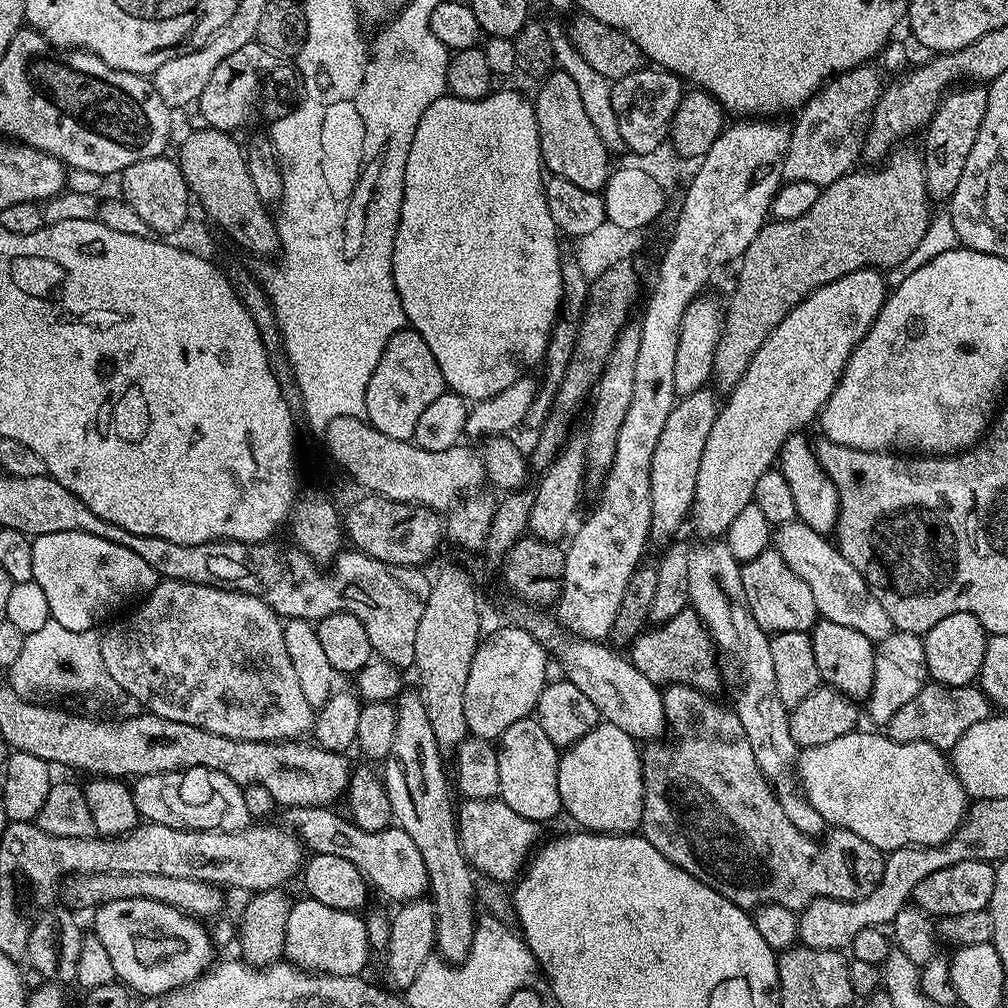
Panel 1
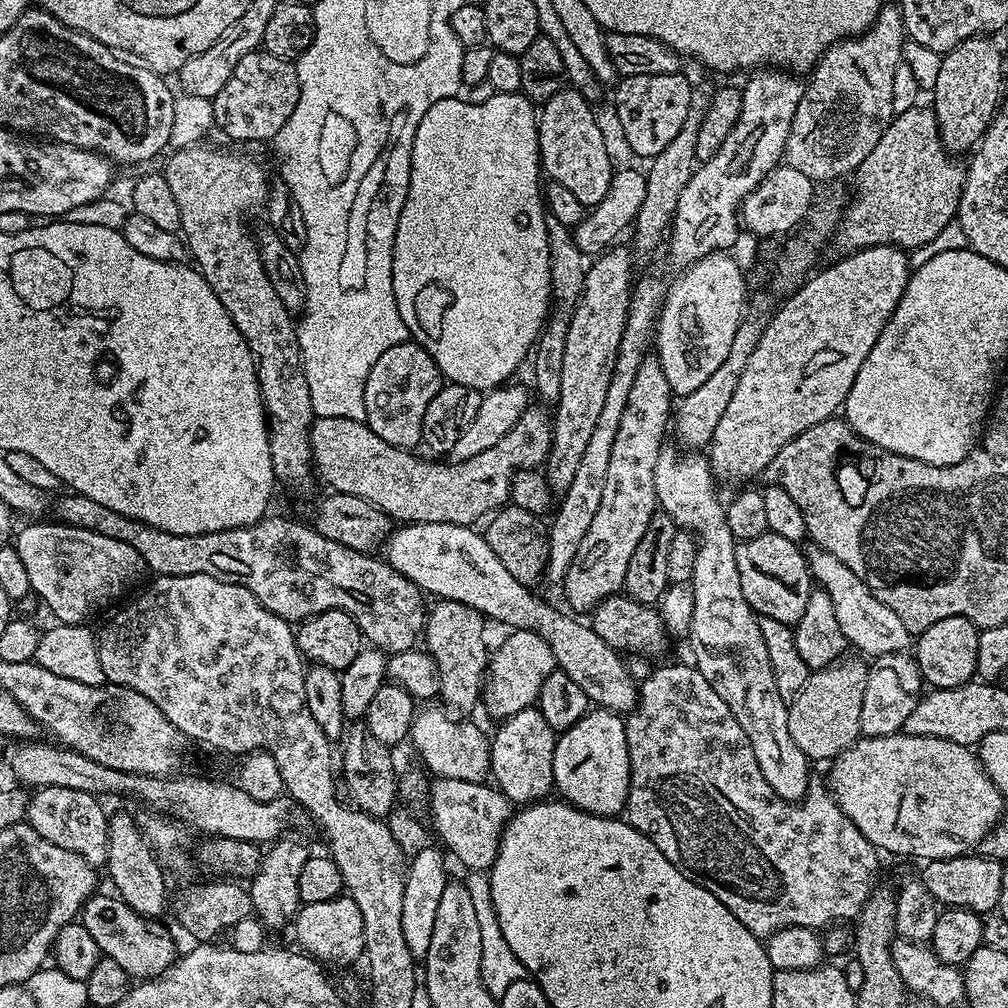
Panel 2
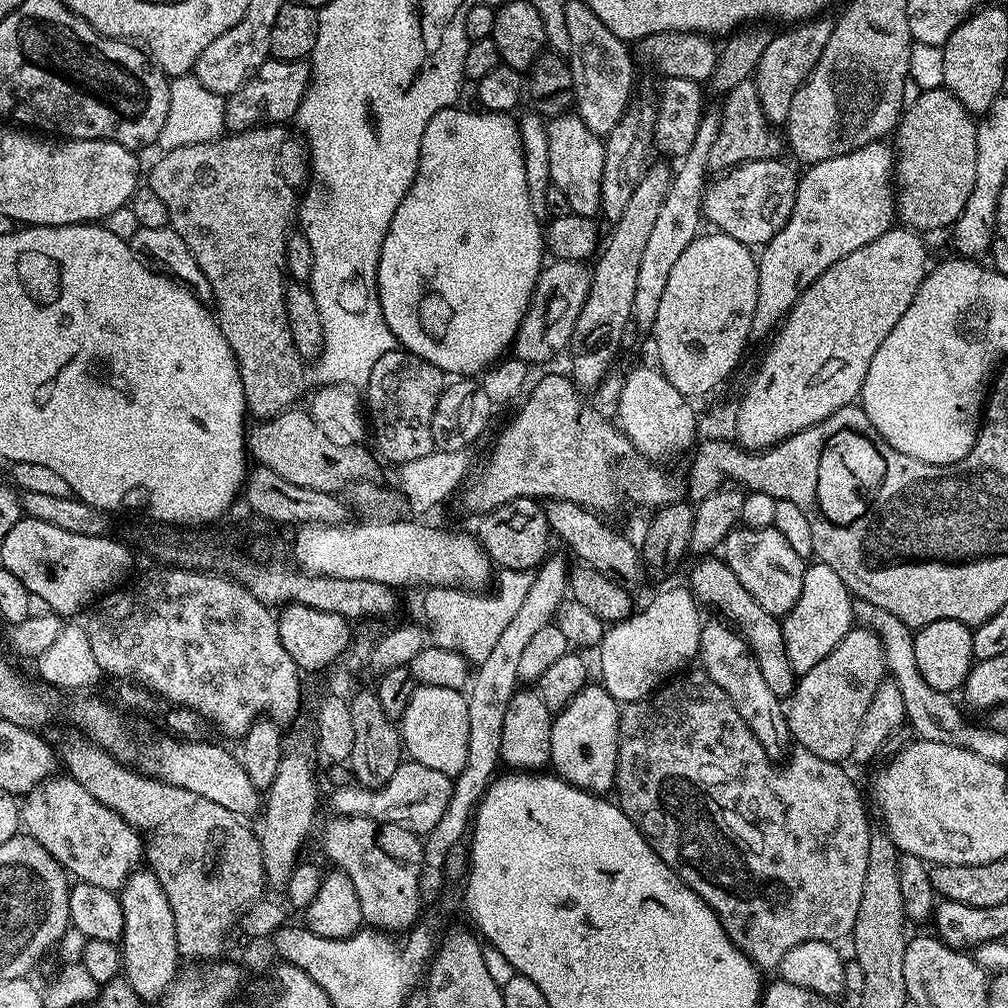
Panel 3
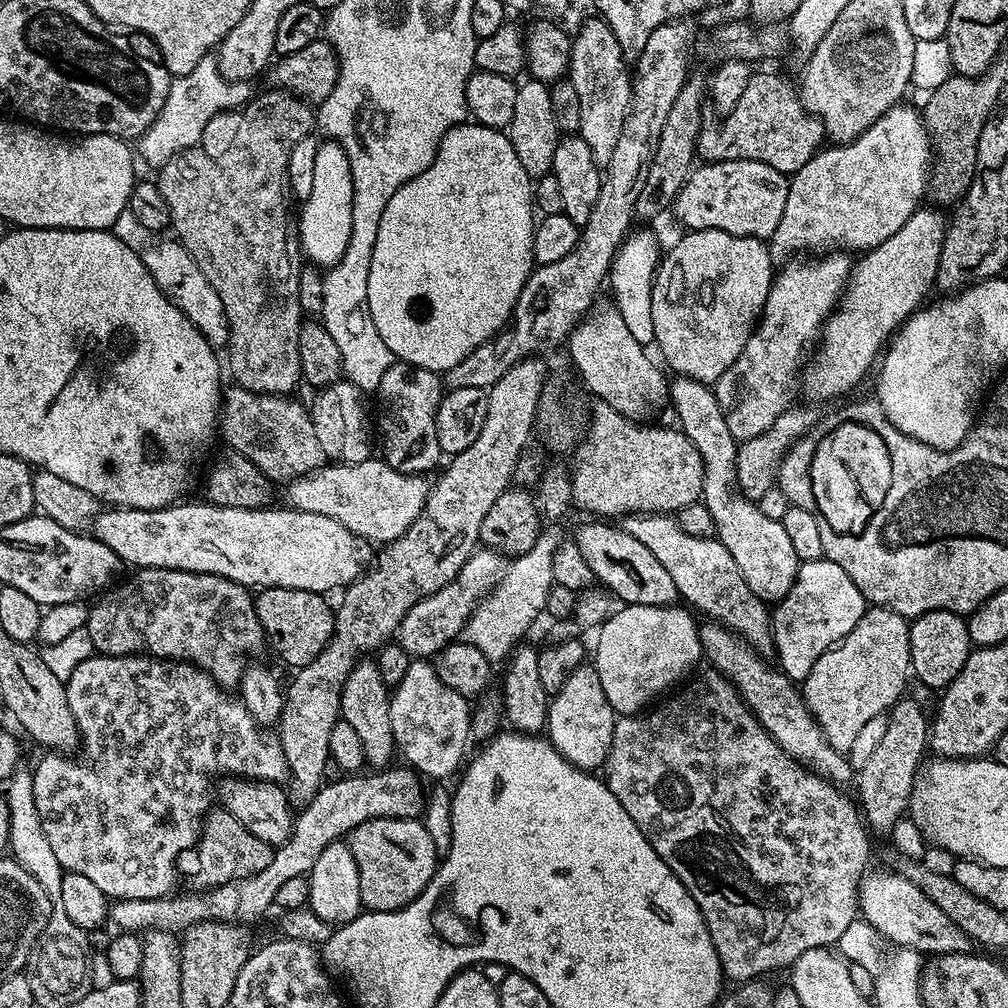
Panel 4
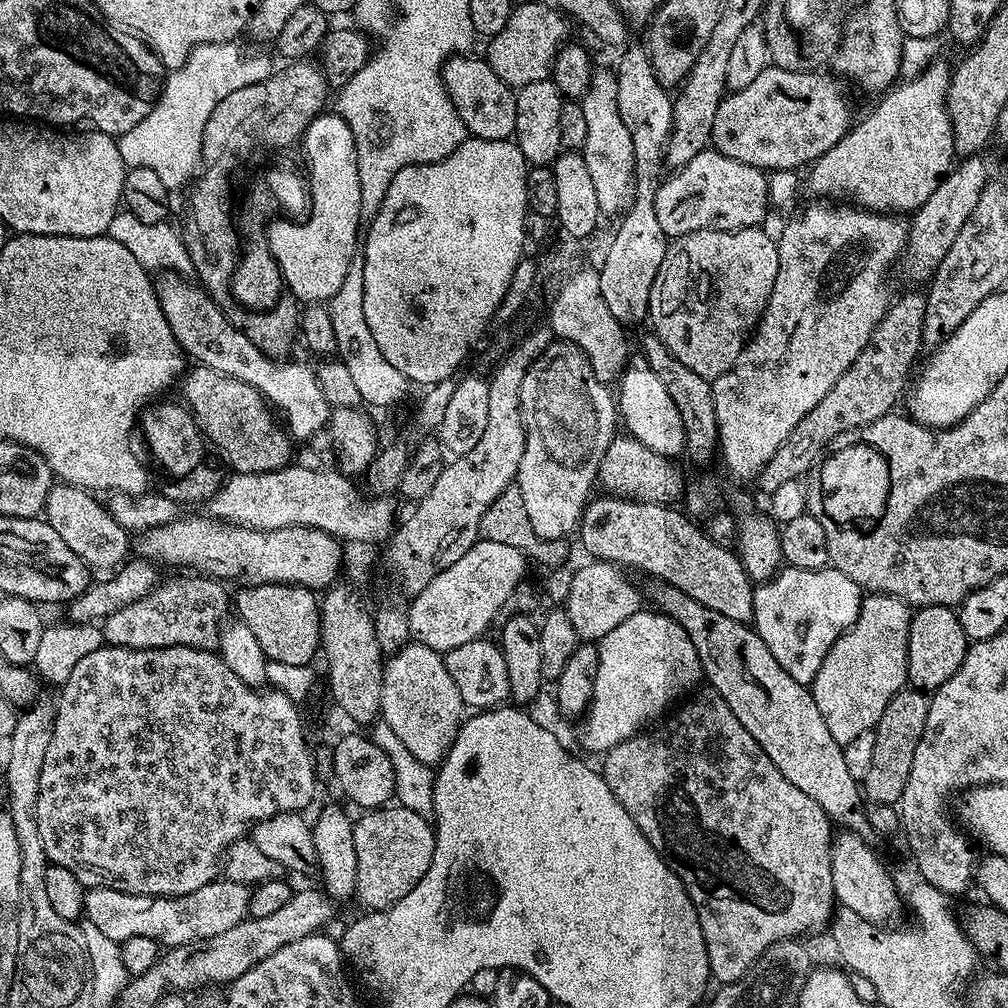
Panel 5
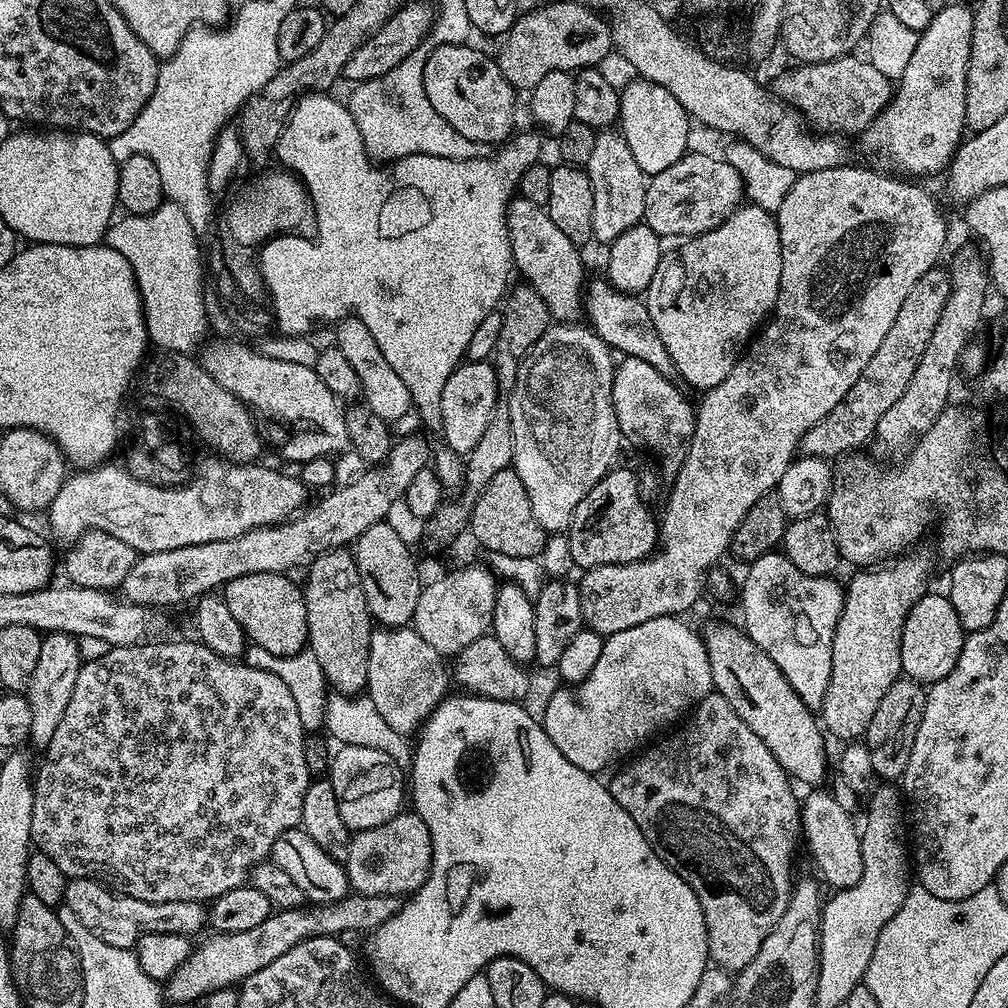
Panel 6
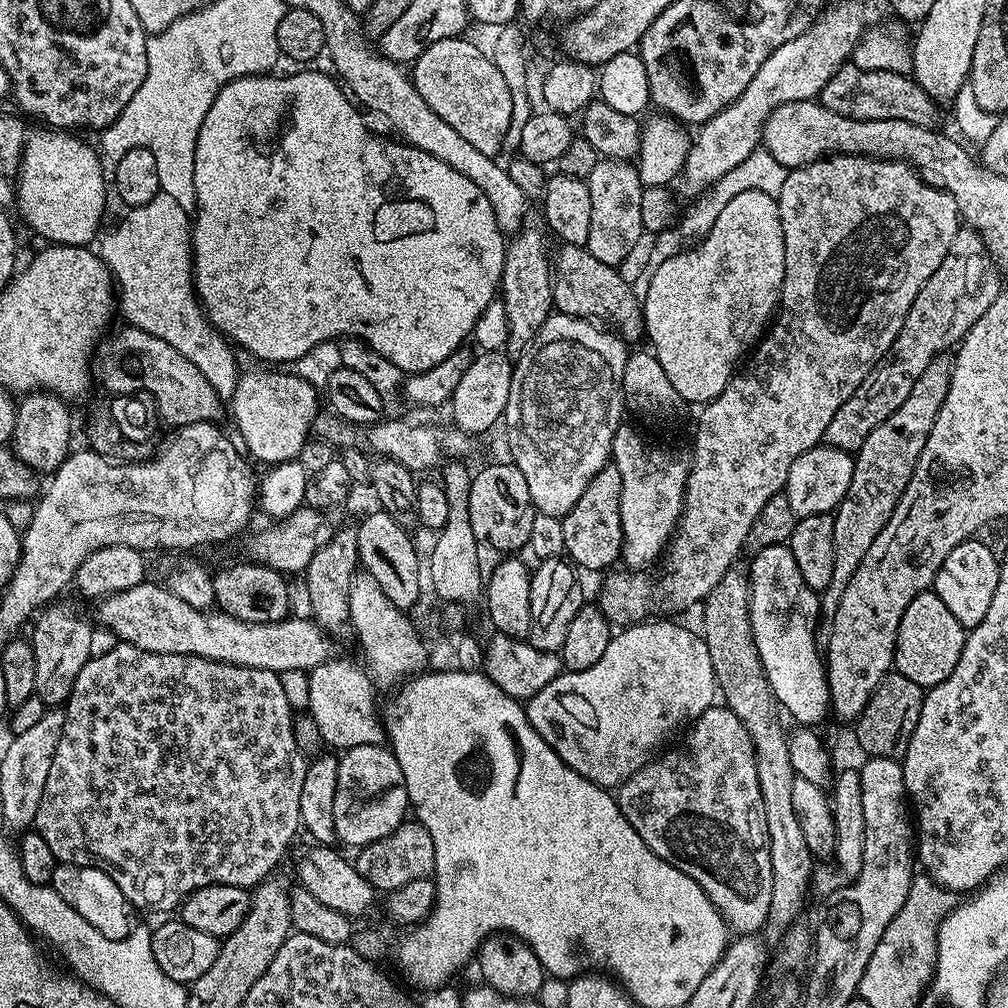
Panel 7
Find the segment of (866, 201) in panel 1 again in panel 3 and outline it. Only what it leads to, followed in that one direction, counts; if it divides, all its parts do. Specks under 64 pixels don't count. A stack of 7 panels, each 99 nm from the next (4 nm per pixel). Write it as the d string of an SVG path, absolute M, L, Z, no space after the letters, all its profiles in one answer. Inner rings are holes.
M926 88L919 95L903 109L894 132L900 142L894 160L898 216L913 230L947 229L966 210L970 190L974 190L977 121L968 105L949 88Z

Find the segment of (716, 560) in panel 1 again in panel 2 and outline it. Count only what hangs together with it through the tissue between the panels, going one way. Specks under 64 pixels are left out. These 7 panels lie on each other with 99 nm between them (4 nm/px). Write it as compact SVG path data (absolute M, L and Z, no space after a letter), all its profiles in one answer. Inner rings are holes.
M661 448L656 459L654 486L659 511L669 515L677 529L690 532L695 537L696 557L690 581L694 594L694 614L692 627L686 633L686 640L692 643L692 656L696 659L693 660L694 667L702 674L702 678L706 678L706 682L710 682L710 686L714 686L714 694L718 694L726 706L730 706L730 714L738 718L738 726L746 730L750 746L754 746L754 758L758 758L758 770L762 770L762 778L770 782L770 788L784 801L799 803L808 792L810 761L806 754L802 754L802 750L798 750L794 738L790 738L788 704L782 694L778 694L778 686L774 683L774 670L770 670L770 654L766 654L766 642L762 642L760 621L746 602L746 594L742 594L742 582L738 582L738 541L730 534L726 508L722 500L720 504L720 496L716 493L718 484L712 475L707 455L696 450L676 448Z

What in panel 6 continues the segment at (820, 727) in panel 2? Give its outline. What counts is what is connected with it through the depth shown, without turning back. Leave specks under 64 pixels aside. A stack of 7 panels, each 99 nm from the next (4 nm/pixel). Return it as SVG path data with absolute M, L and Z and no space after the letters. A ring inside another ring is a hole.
M920 546L895 557L891 562L869 566L855 574L857 576L852 581L847 581L844 590L842 614L838 618L832 643L830 682L826 686L824 703L818 709L823 727L829 733L832 731L838 739L844 740L843 742L855 741L867 733L870 718L874 718L886 690L890 690L890 686L894 686L894 682L901 679L902 626L906 626L906 614L910 614L914 602L918 602L929 591L928 579L932 576L932 556L924 546Z

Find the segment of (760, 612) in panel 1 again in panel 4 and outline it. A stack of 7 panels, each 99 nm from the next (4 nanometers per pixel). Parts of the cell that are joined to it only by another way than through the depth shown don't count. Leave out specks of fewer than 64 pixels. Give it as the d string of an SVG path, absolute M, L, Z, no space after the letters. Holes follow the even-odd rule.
M676 376L668 385L668 400L670 408L672 404L680 419L679 431L690 438L694 450L698 450L702 458L702 503L709 508L716 523L715 539L726 546L726 550L730 550L730 558L734 558L738 570L742 570L742 578L746 578L746 586L754 590L758 599L775 602L786 598L786 594L790 594L790 586L794 586L796 571L802 562L794 554L794 545L790 543L786 530L782 530L782 522L766 518L755 499L738 491L735 470L738 441L730 434L730 426L726 426L724 411L715 391L689 376Z

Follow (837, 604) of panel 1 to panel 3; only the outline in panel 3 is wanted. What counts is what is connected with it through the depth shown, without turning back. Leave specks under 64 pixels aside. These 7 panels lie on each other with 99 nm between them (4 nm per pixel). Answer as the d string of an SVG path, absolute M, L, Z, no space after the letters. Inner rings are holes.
M863 602L857 603L854 608L855 615L860 616L865 625L871 626L880 635L880 641L884 643L884 654L887 669L890 671L891 679L895 680L899 689L902 690L904 702L904 714L907 723L912 724L916 731L915 735L921 740L933 740L934 742L946 742L950 746L959 748L969 747L973 742L972 728L964 724L964 718L959 710L952 705L953 697L946 692L934 690L926 678L918 670L918 662L914 662L914 639L913 629L908 628L894 614L882 610L873 604Z

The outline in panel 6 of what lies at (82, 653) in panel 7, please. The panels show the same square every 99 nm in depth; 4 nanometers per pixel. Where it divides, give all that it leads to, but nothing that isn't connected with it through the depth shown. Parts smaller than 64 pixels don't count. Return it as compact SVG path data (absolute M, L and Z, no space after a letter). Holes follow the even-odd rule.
M53 632L47 633L42 638L41 653L38 654L37 665L34 666L34 672L24 692L30 702L30 711L33 712L29 741L32 746L38 746L37 749L42 750L48 746L58 728L58 723L62 722L83 663L80 644L75 637L64 632Z

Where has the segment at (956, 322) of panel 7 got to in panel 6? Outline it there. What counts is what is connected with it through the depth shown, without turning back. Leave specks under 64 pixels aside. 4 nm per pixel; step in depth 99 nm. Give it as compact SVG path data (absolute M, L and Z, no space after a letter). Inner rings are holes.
M937 266L914 282L914 290L906 294L906 302L902 302L894 326L890 326L886 338L882 338L882 346L878 346L874 358L870 358L858 383L848 391L846 398L842 398L842 402L838 402L838 406L834 406L834 410L830 410L830 414L826 414L826 418L822 418L822 422L818 422L818 426L802 438L799 451L803 455L840 458L863 449L860 447L875 437L882 414L886 414L886 410L906 394L906 386L910 386L910 378L914 378L922 350L926 350L926 342L930 342L930 334L934 334L934 328L942 318L946 298L950 298L952 282L949 273L942 269Z

